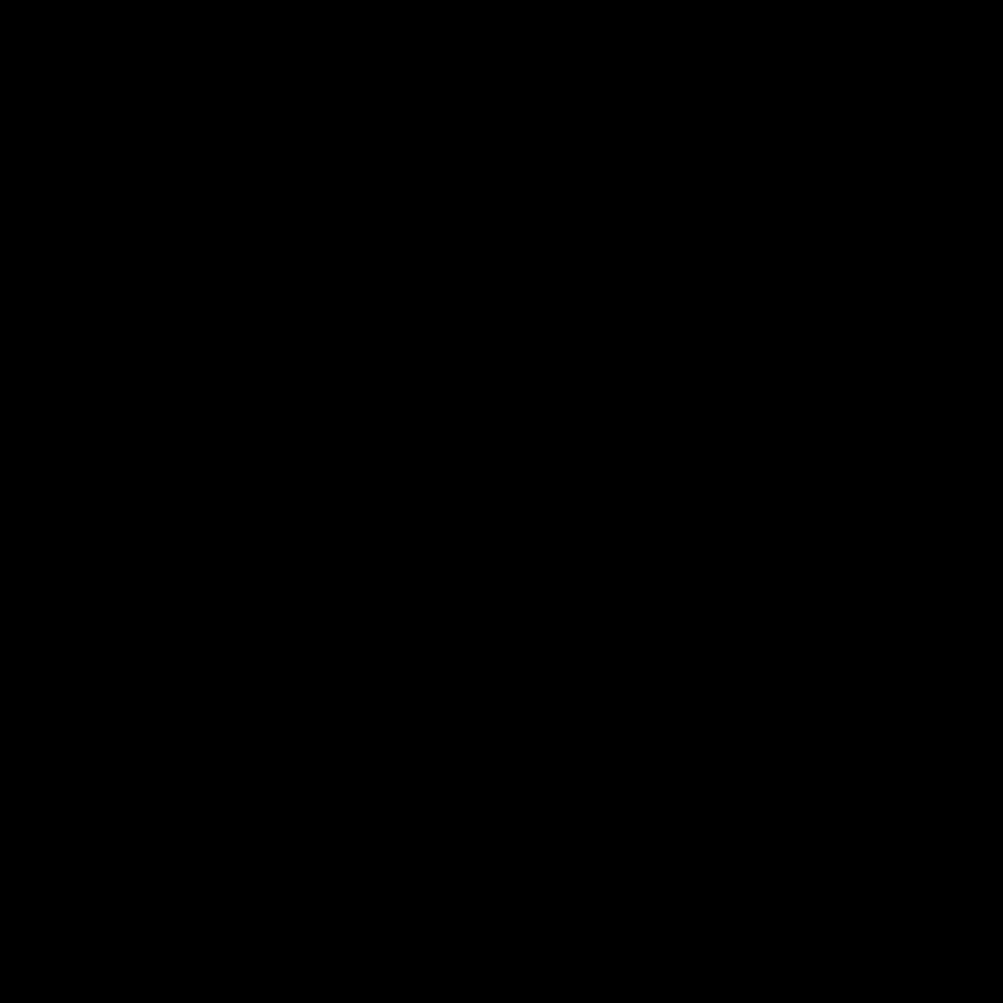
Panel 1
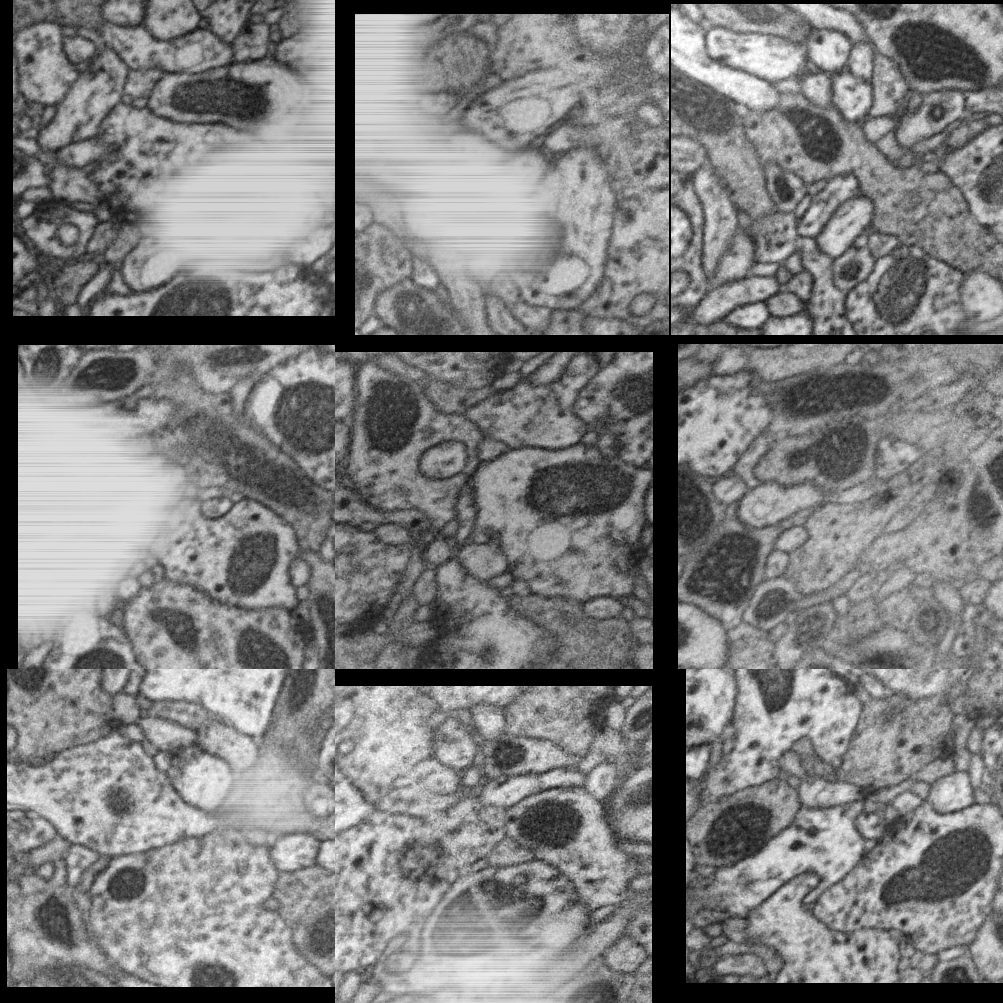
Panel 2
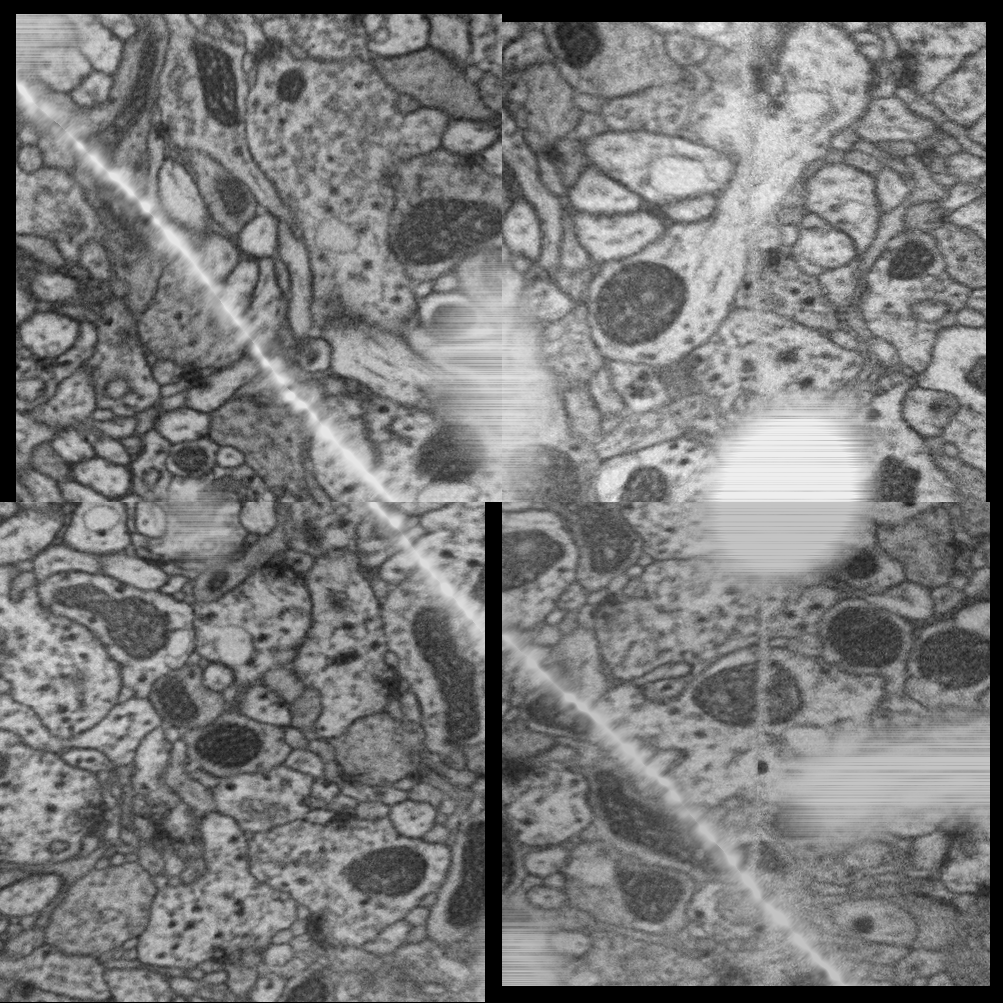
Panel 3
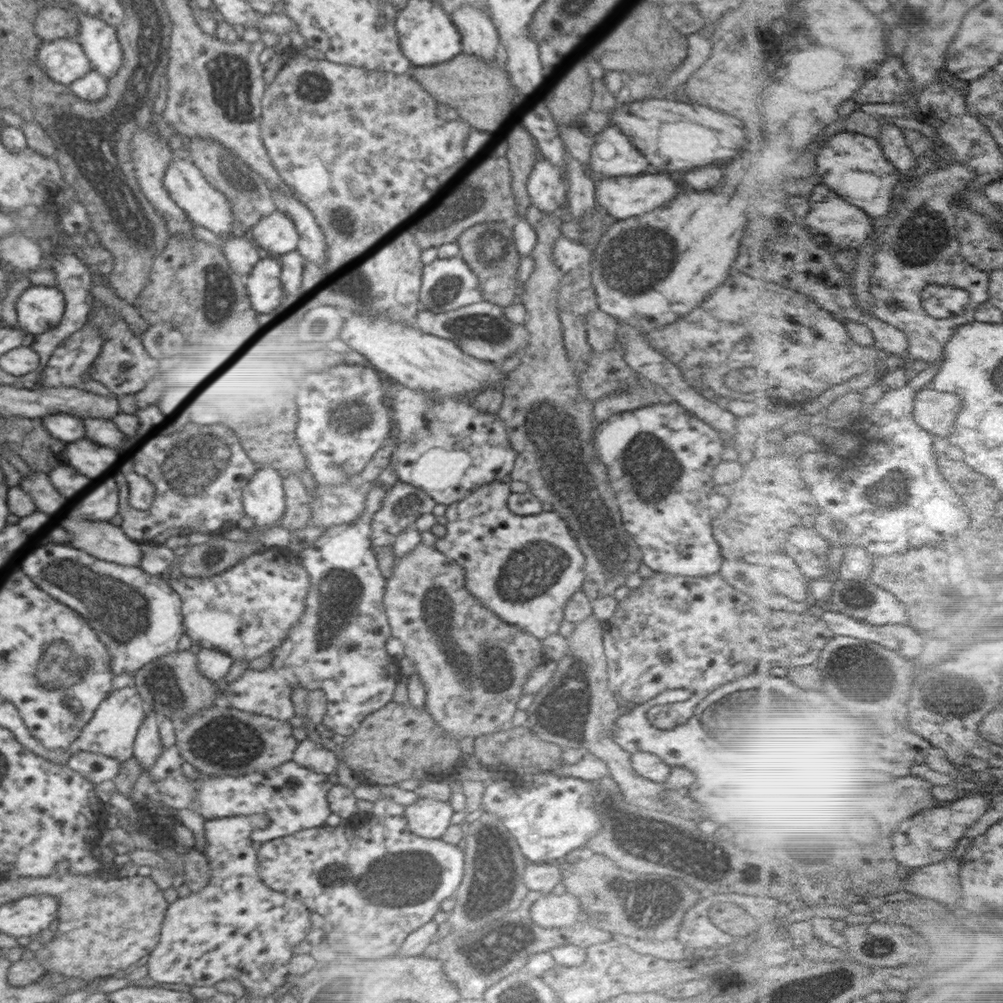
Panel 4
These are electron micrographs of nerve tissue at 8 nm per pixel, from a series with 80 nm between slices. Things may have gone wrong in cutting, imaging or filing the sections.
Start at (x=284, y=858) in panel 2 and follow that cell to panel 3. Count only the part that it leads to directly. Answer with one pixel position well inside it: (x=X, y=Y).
(x=468, y=137)

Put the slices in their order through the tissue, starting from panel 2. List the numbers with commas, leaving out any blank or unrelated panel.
2, 4, 3

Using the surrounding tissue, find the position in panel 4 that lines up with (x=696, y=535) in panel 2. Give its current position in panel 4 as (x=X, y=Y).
(x=483, y=901)

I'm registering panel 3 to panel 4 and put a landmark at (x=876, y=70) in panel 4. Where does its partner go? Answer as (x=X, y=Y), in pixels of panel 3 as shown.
(x=874, y=110)

